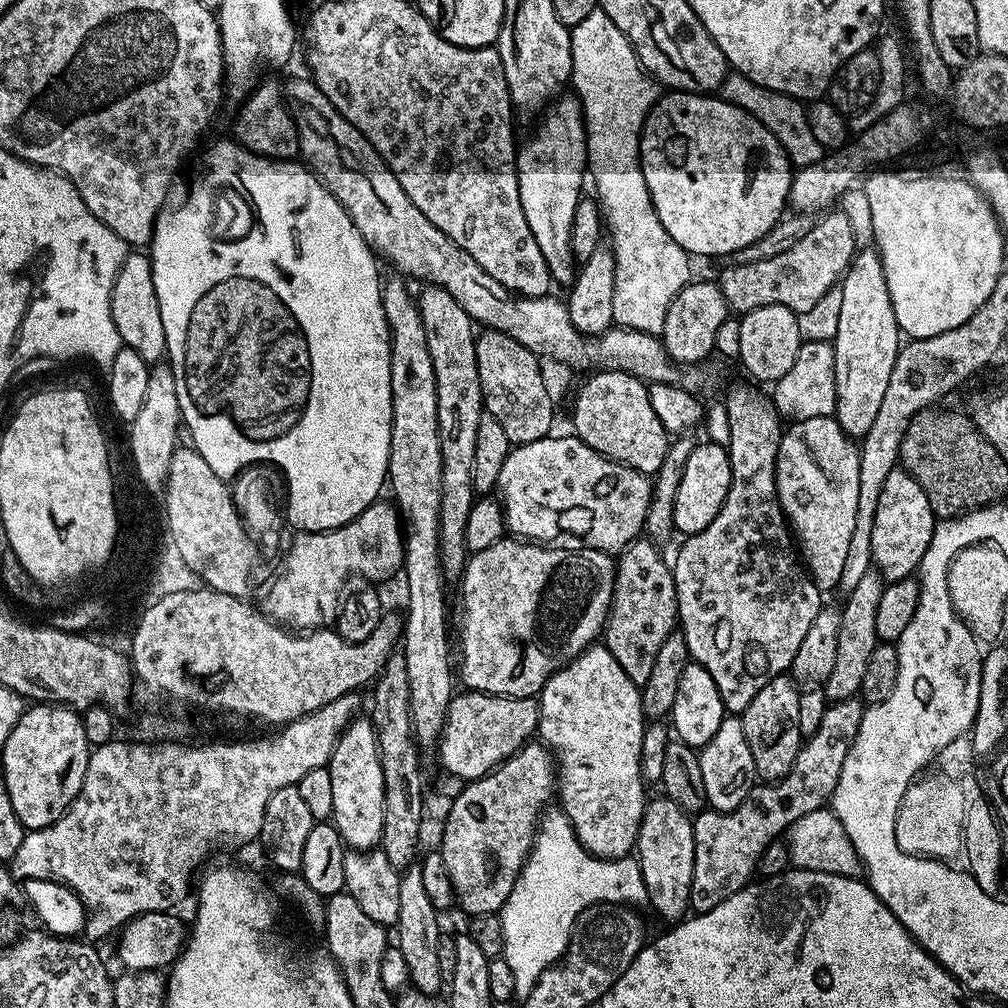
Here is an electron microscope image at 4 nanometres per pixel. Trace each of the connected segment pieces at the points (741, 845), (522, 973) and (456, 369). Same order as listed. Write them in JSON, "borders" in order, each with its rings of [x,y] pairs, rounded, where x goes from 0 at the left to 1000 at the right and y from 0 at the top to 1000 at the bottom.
{"borders":[[[[849,692],[822,697],[815,716],[812,716],[812,724],[795,737],[788,760],[776,773],[751,777],[726,806],[689,807],[688,867],[683,892],[688,906],[708,903],[712,895],[720,895],[720,891],[747,876],[750,860],[759,852],[761,841],[773,834],[796,808],[804,808],[824,795],[835,768],[835,756],[839,756],[839,748],[851,728],[857,704],[858,699]]],[[[545,801],[535,811],[520,861],[510,875],[506,891],[502,891],[494,906],[500,928],[498,951],[510,966],[512,988],[524,988],[536,965],[559,949],[567,921],[579,901],[590,897],[632,899],[640,893],[635,856],[630,851],[621,848],[616,853],[594,853],[587,849],[573,835],[563,809],[555,801]]],[[[421,282],[418,287],[415,301],[419,327],[423,327],[423,344],[427,347],[427,359],[431,359],[431,383],[435,391],[435,442],[438,448],[438,478],[441,482],[464,482],[468,479],[474,419],[482,411],[478,379],[474,375],[474,329],[462,308],[450,300],[450,292],[438,288],[434,282]]]]}

